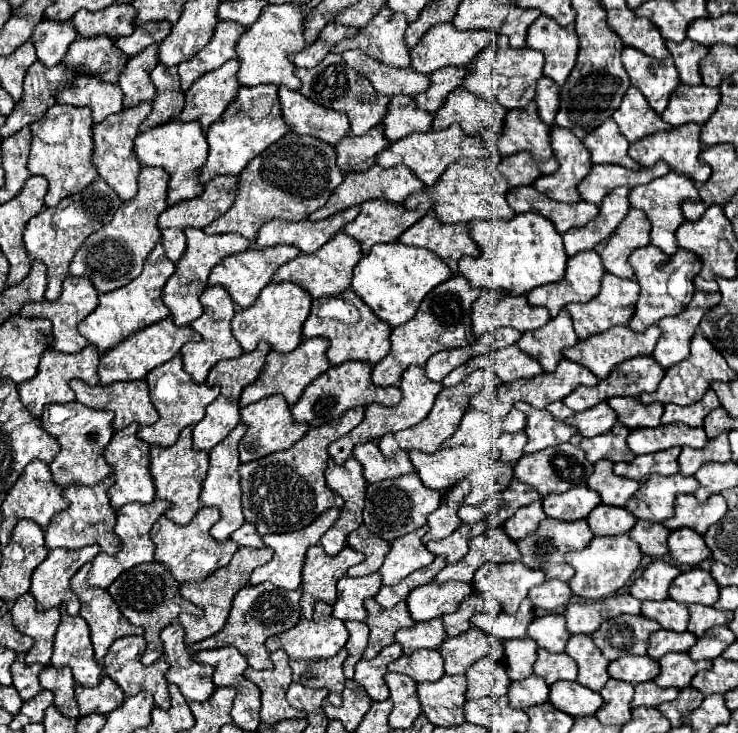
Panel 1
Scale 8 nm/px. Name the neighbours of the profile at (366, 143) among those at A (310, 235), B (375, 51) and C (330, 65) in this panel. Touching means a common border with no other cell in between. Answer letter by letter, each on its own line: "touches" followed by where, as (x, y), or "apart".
A: apart
B: apart
C: touches (365, 131)

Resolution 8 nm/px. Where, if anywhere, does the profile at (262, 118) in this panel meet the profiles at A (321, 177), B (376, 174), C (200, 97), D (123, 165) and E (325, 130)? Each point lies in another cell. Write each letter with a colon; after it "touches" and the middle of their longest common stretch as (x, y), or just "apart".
A: touches (263, 151)
B: apart
C: touches (225, 109)
D: apart
E: touches (281, 110)

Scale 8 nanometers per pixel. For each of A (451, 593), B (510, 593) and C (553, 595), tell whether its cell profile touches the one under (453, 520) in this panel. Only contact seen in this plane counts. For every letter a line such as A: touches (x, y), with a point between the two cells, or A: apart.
A: apart
B: apart
C: apart

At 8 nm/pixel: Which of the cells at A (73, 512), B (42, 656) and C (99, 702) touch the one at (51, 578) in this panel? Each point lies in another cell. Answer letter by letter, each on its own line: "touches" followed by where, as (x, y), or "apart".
A: touches (77, 548)
B: touches (37, 605)
C: apart

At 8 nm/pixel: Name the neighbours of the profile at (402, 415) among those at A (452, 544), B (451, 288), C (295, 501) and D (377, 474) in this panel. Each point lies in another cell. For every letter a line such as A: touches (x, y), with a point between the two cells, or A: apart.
A: apart
B: touches (407, 369)
C: touches (346, 434)
D: touches (361, 443)

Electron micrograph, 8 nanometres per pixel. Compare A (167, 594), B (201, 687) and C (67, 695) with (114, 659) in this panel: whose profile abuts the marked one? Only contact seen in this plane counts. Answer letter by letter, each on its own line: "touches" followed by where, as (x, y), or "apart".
A: touches (144, 652)
B: touches (168, 668)
C: apart

